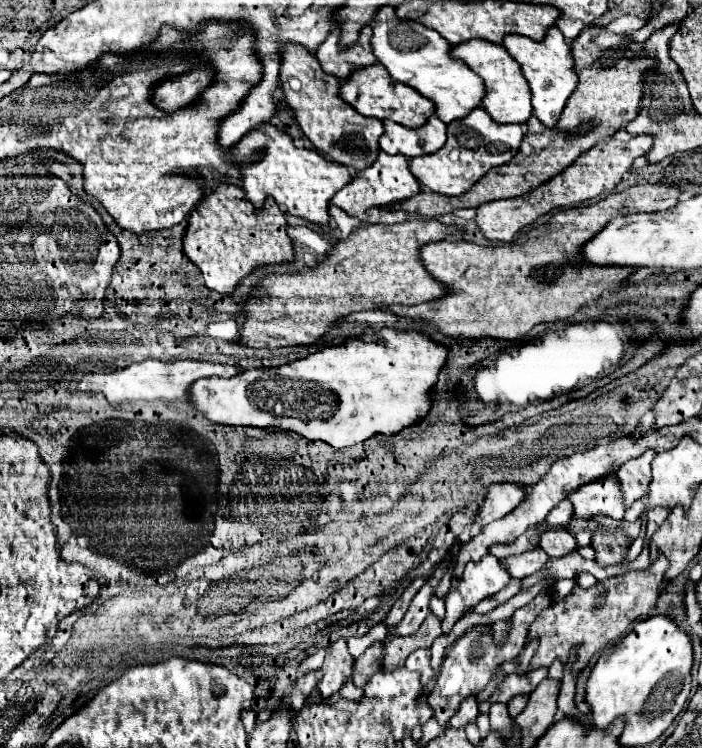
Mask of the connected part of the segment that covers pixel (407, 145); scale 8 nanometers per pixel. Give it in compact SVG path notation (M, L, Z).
M431 116L425 128L401 128L401 124L393 124L389 120L385 124L385 136L381 136L379 144L381 150L387 154L403 154L407 158L433 154L445 146L447 140L447 126L437 118Z

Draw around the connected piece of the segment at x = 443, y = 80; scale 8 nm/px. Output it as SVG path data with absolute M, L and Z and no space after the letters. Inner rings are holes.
M385 6L381 8L375 18L373 18L373 52L377 56L377 60L389 70L389 74L415 88L421 96L429 98L435 102L437 106L437 116L445 122L451 124L455 120L463 120L465 116L469 116L475 108L483 106L483 98L485 98L485 84L483 78L473 74L469 66L465 66L461 60L451 56L451 44L447 44L445 38L441 38L439 32L435 32L433 28L425 28L423 24L415 22L415 36L407 36L407 28L401 30L401 18L397 18L395 8Z

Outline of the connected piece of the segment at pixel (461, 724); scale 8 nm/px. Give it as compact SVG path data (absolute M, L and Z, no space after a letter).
M467 696L461 704L461 708L457 710L457 714L451 718L451 726L453 728L465 728L469 722L475 722L477 720L477 702L475 702L475 696Z

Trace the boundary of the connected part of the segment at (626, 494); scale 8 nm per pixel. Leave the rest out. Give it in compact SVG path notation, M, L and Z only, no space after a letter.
M645 452L645 456L627 461L617 470L617 482L621 486L625 508L629 508L635 500L647 494L652 480L651 460L653 456L655 452Z

